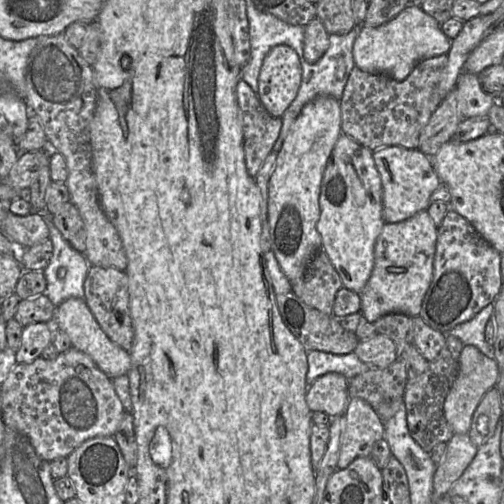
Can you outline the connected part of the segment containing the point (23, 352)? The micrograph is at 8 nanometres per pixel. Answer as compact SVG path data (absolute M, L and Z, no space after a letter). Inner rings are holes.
M31 323L21 334L21 345L15 353L16 364L29 364L39 358L43 350L52 343L53 326L48 323Z

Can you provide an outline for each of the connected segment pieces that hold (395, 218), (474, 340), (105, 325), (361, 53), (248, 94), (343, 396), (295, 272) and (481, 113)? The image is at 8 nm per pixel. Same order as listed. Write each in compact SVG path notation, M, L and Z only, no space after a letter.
M384 146L373 151L373 159L381 179L382 215L386 223L401 222L427 210L430 197L440 183L430 157L417 149Z
M494 302L485 306L470 320L463 322L447 333L461 340L464 346L473 345L485 356L494 359L493 345L485 340L485 327L488 321L493 318Z
M91 266L84 281L84 300L107 337L129 352L134 330L129 310L128 278L125 272L112 267Z
M409 4L396 17L381 26L359 26L353 56L356 67L361 70L386 75L401 82L409 76L419 61L447 55L450 46L451 40L443 34L440 24L420 7Z
M243 79L237 83L236 97L242 120L245 165L248 174L255 178L265 158L272 152L282 120L265 110L258 95Z
M330 372L319 377L306 393L311 412L323 412L329 417L344 416L348 402L348 380L342 374Z
M319 96L303 107L276 157L268 183L271 249L291 286L302 279L308 263L321 249L321 237L317 231L321 181L341 134L340 100L330 96Z
M462 72L457 80L455 90L457 109L462 120L487 117L492 105L499 102L482 89L475 74Z

